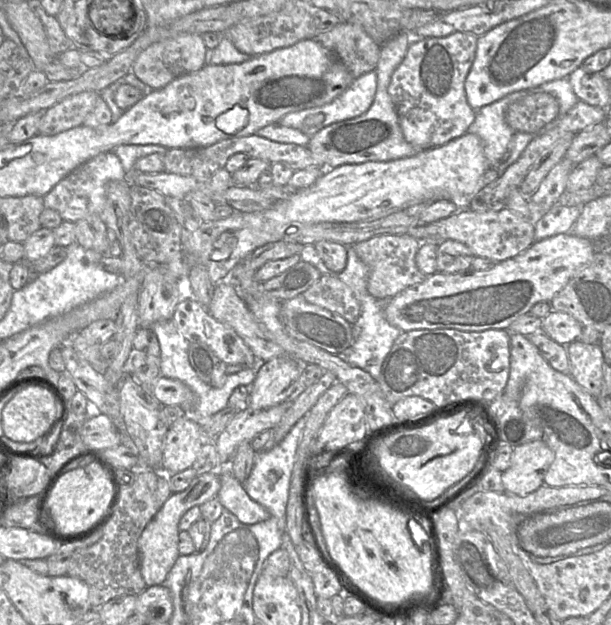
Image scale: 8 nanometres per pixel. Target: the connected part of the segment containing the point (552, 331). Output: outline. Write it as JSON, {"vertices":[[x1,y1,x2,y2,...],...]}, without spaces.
{"vertices":[[551,311,542,319,541,331,555,342,567,346,574,342,583,326,570,314]]}

